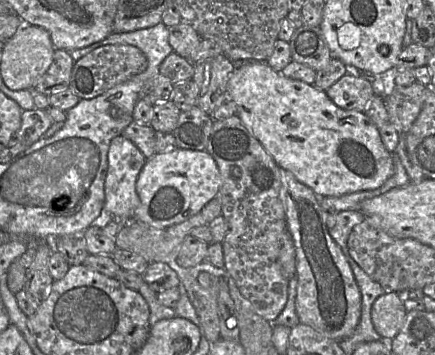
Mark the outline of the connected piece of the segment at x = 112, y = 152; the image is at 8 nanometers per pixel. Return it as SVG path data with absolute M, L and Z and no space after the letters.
M123 135L112 139L108 152L108 171L104 187L104 212L109 214L116 223L131 221L140 206L136 181L146 160L147 158L136 145Z

